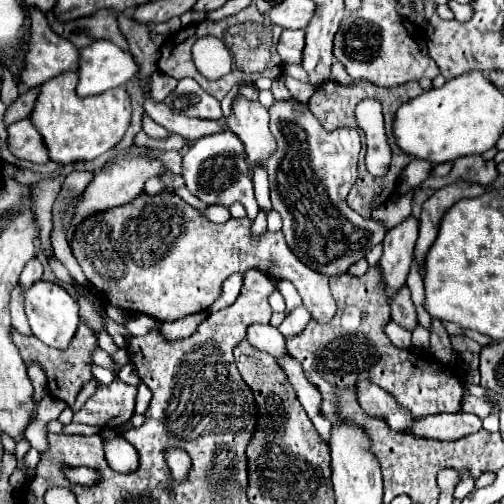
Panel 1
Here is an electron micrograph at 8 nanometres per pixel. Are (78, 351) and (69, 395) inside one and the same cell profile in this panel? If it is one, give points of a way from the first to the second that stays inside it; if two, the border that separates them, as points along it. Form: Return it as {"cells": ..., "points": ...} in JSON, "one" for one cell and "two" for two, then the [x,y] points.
{"cells":"one","points":[[77,369],[66,379]]}

